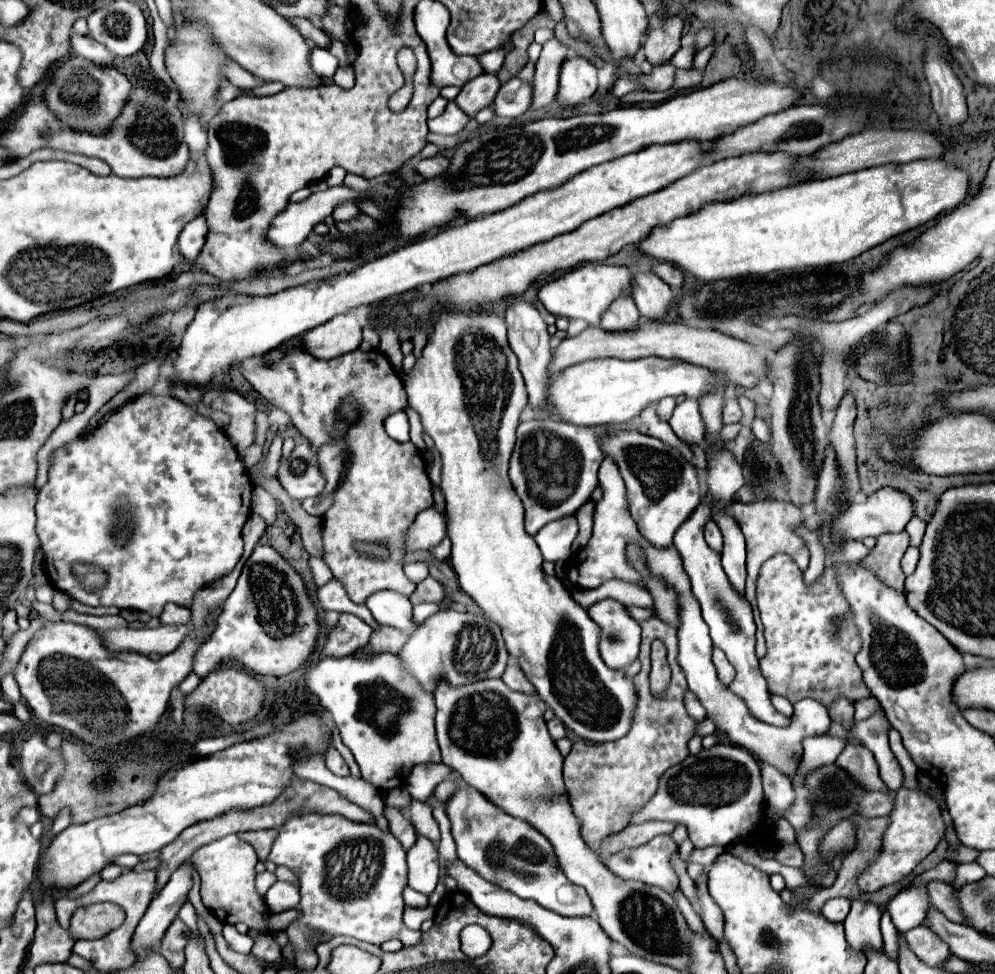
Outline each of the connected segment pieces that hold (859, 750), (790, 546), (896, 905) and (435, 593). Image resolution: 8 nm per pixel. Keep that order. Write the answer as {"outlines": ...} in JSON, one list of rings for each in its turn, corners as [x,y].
{"outlines":[[[[848,744],[838,756],[836,766],[844,768],[858,786],[866,788],[866,792],[888,792],[882,778],[878,776],[878,764],[866,746]]],[[[756,500],[750,504],[742,504],[742,502],[732,502],[726,506],[726,514],[732,516],[736,520],[736,524],[740,526],[744,538],[746,538],[746,568],[748,568],[748,580],[746,580],[746,600],[752,604],[754,608],[754,618],[758,618],[758,610],[756,610],[756,576],[760,566],[772,558],[774,554],[788,554],[794,558],[794,562],[798,564],[800,570],[808,568],[808,548],[806,544],[794,534],[794,526],[800,524],[802,514],[800,508],[796,508],[794,504],[788,502],[774,502],[774,500]]],[[[904,890],[898,896],[894,896],[888,904],[888,912],[892,916],[894,926],[900,932],[908,932],[910,928],[916,928],[924,922],[926,910],[930,906],[928,894],[924,890]]],[[[428,576],[426,580],[422,580],[416,586],[410,600],[412,600],[412,604],[420,604],[420,602],[436,602],[436,604],[440,604],[444,600],[444,596],[446,596],[444,586],[436,578]]]]}

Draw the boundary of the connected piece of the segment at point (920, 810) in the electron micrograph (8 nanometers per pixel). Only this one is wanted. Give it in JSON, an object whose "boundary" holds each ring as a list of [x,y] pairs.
{"boundary":[[[900,788],[894,796],[894,808],[890,812],[890,824],[882,836],[882,848],[870,866],[858,876],[858,886],[862,892],[876,892],[882,886],[896,884],[906,878],[944,838],[946,824],[940,816],[940,808],[932,798],[918,792]]]}

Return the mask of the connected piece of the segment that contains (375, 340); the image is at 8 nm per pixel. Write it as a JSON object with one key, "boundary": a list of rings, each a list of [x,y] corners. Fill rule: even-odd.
{"boundary":[[[364,326],[364,340],[360,344],[360,348],[365,351],[377,351],[379,348],[380,336],[376,330],[372,330],[372,326]]]}

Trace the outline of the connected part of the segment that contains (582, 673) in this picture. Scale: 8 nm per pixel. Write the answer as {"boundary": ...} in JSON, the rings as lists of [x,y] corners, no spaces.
{"boundary":[[[441,311],[438,312],[434,319],[434,336],[430,338],[430,342],[426,344],[422,356],[416,360],[414,368],[404,374],[404,386],[406,386],[406,394],[408,394],[408,406],[414,408],[420,414],[424,432],[428,432],[436,444],[436,450],[440,454],[442,460],[442,482],[440,488],[446,496],[446,526],[448,526],[448,536],[452,540],[452,566],[458,574],[458,582],[460,588],[484,610],[484,616],[488,620],[494,620],[496,624],[502,626],[502,636],[506,640],[506,648],[510,652],[510,656],[518,658],[522,672],[528,676],[528,680],[534,684],[538,696],[554,710],[554,714],[564,722],[564,726],[568,726],[570,730],[574,730],[580,738],[590,740],[590,742],[610,742],[610,740],[618,740],[622,738],[632,722],[632,712],[636,708],[636,692],[632,686],[632,680],[626,678],[624,672],[620,670],[610,670],[598,652],[598,640],[600,640],[600,628],[598,624],[594,624],[594,620],[590,620],[590,616],[586,614],[586,610],[570,596],[570,592],[562,586],[562,582],[558,578],[548,578],[542,570],[542,554],[538,550],[538,544],[534,542],[534,538],[524,530],[524,508],[522,502],[518,498],[518,494],[514,492],[510,478],[508,478],[508,460],[514,448],[514,440],[516,440],[516,426],[518,426],[518,418],[520,412],[524,410],[524,406],[528,404],[528,396],[526,396],[526,388],[524,388],[524,380],[522,374],[518,370],[518,358],[512,352],[508,340],[506,340],[506,324],[498,314],[488,314],[488,312],[464,312],[457,311]]]}

